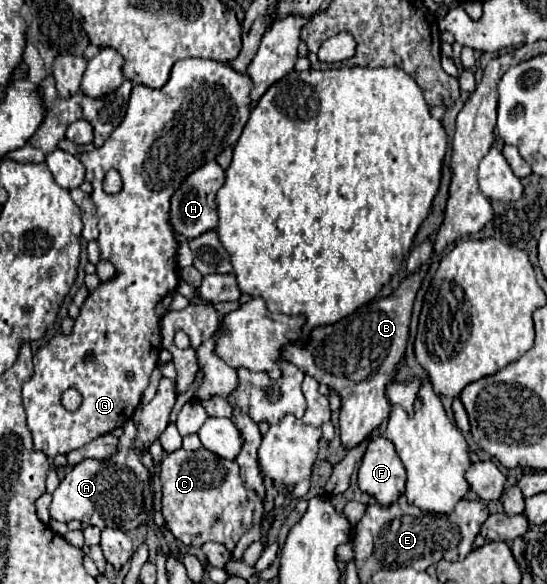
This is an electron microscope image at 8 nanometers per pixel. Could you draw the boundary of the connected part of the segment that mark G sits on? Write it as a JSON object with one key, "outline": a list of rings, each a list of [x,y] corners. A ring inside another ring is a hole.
{"outline":[[[204,58],[178,60],[172,66],[170,78],[162,88],[152,90],[146,86],[134,86],[120,126],[110,134],[102,148],[94,148],[92,152],[84,152],[80,156],[80,162],[86,168],[86,180],[94,188],[90,196],[98,210],[98,244],[102,260],[112,262],[118,270],[118,276],[110,282],[102,282],[88,296],[88,300],[80,308],[78,320],[74,322],[72,336],[56,334],[34,356],[34,376],[24,384],[22,398],[26,416],[30,416],[34,448],[42,450],[48,458],[54,458],[56,454],[68,454],[110,432],[112,428],[122,426],[140,404],[142,392],[148,386],[150,372],[154,370],[158,354],[162,350],[160,318],[156,316],[154,306],[164,294],[172,292],[180,280],[176,266],[178,240],[174,236],[174,228],[168,222],[172,192],[182,184],[184,176],[200,168],[200,164],[214,160],[226,146],[236,144],[250,116],[250,90],[250,76],[236,72],[226,62]],[[110,168],[116,168],[124,182],[118,194],[106,194],[102,188],[104,174]],[[90,350],[96,354],[96,360],[86,362],[84,356]],[[128,370],[134,372],[134,380],[126,378]],[[68,388],[76,388],[82,394],[82,406],[74,412],[68,412],[60,404],[60,398]]]}

